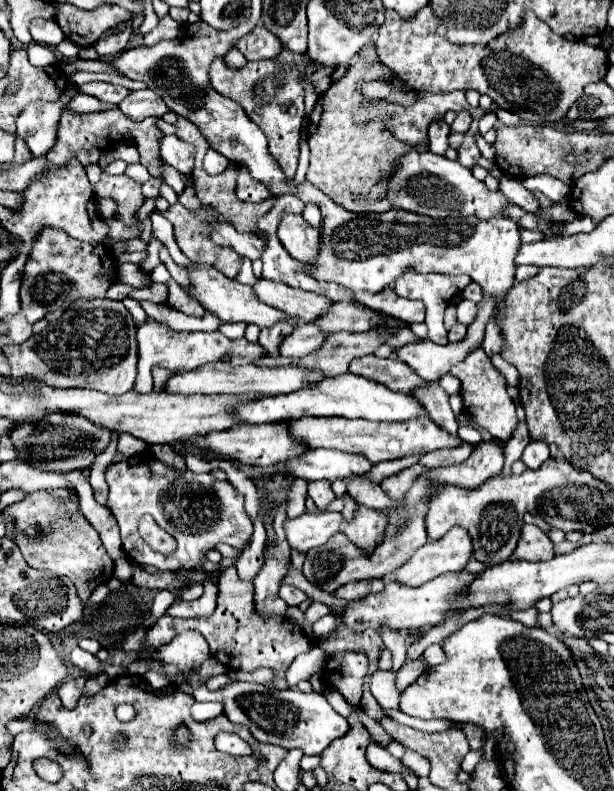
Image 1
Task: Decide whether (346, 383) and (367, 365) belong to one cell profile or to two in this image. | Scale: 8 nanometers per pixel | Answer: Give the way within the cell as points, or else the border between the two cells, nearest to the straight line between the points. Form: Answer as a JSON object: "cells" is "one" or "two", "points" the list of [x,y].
{"cells":"two","points":[[349,371],[351,374],[364,376],[369,380],[380,382],[391,390],[412,394]]}

